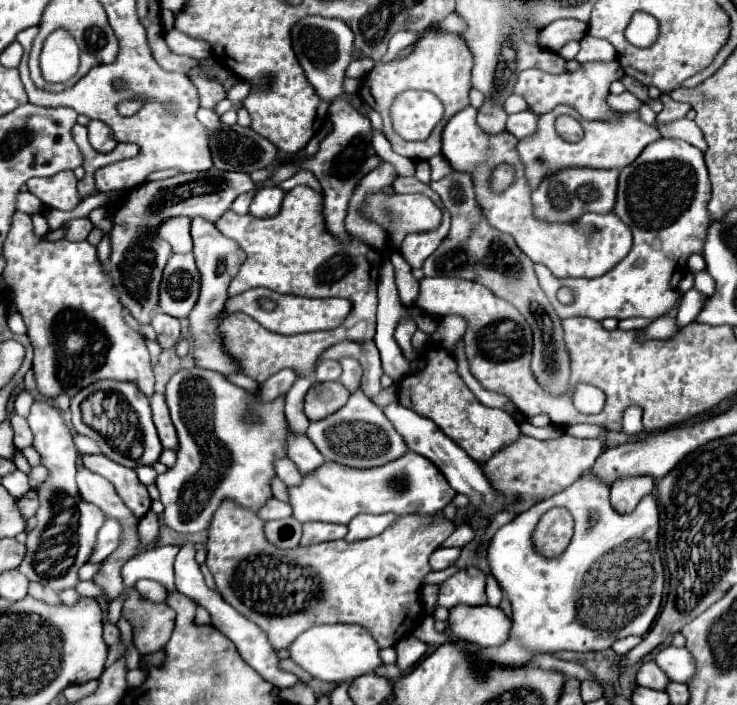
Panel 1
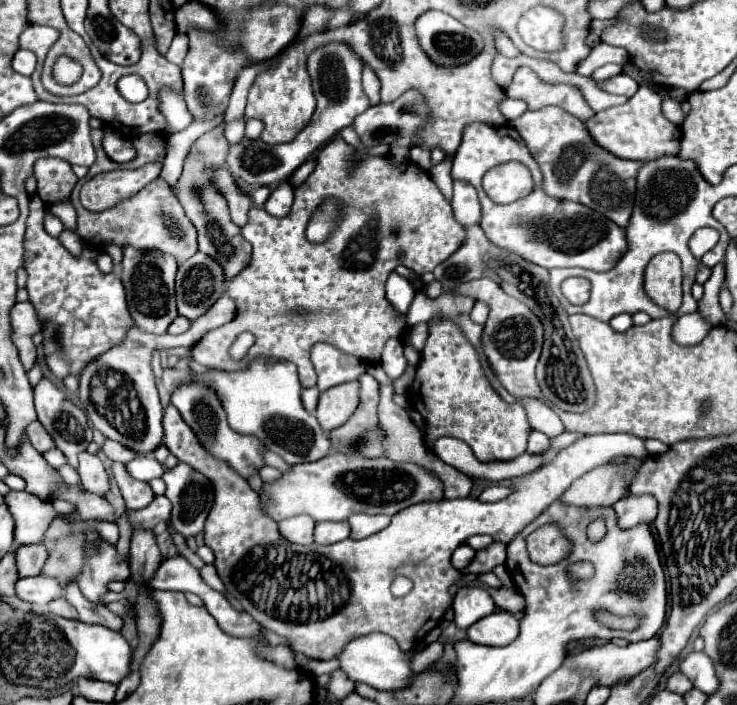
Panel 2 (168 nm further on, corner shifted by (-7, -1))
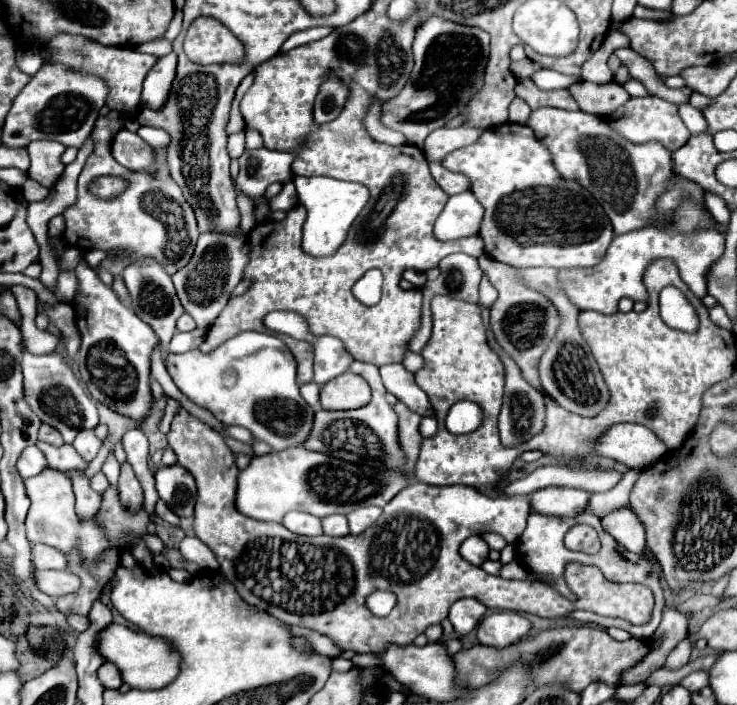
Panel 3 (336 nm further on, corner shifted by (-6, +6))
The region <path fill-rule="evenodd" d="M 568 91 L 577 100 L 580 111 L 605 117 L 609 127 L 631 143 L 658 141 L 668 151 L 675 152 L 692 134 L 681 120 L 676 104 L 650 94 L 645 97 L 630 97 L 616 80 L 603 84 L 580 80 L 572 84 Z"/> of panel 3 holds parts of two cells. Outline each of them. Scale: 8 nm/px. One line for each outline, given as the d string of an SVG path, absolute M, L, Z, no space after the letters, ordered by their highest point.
M580 80L572 84L568 91L577 100L580 111L602 117L621 107L630 98L616 80L603 84Z
M650 94L645 97L630 97L621 107L608 113L605 120L618 135L630 140L631 143L658 141L670 152L680 149L692 134L681 120L676 104Z

